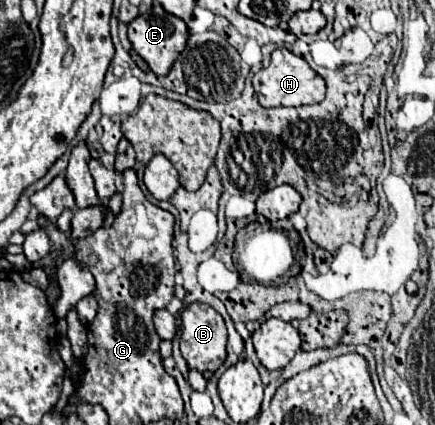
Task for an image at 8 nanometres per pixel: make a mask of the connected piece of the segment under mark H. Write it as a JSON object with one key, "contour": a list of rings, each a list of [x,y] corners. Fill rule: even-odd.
{"contour":[[[276,49],[272,53],[270,65],[254,75],[252,87],[262,107],[298,107],[320,103],[324,99],[324,79],[318,77],[302,57],[294,55],[288,49]]]}

